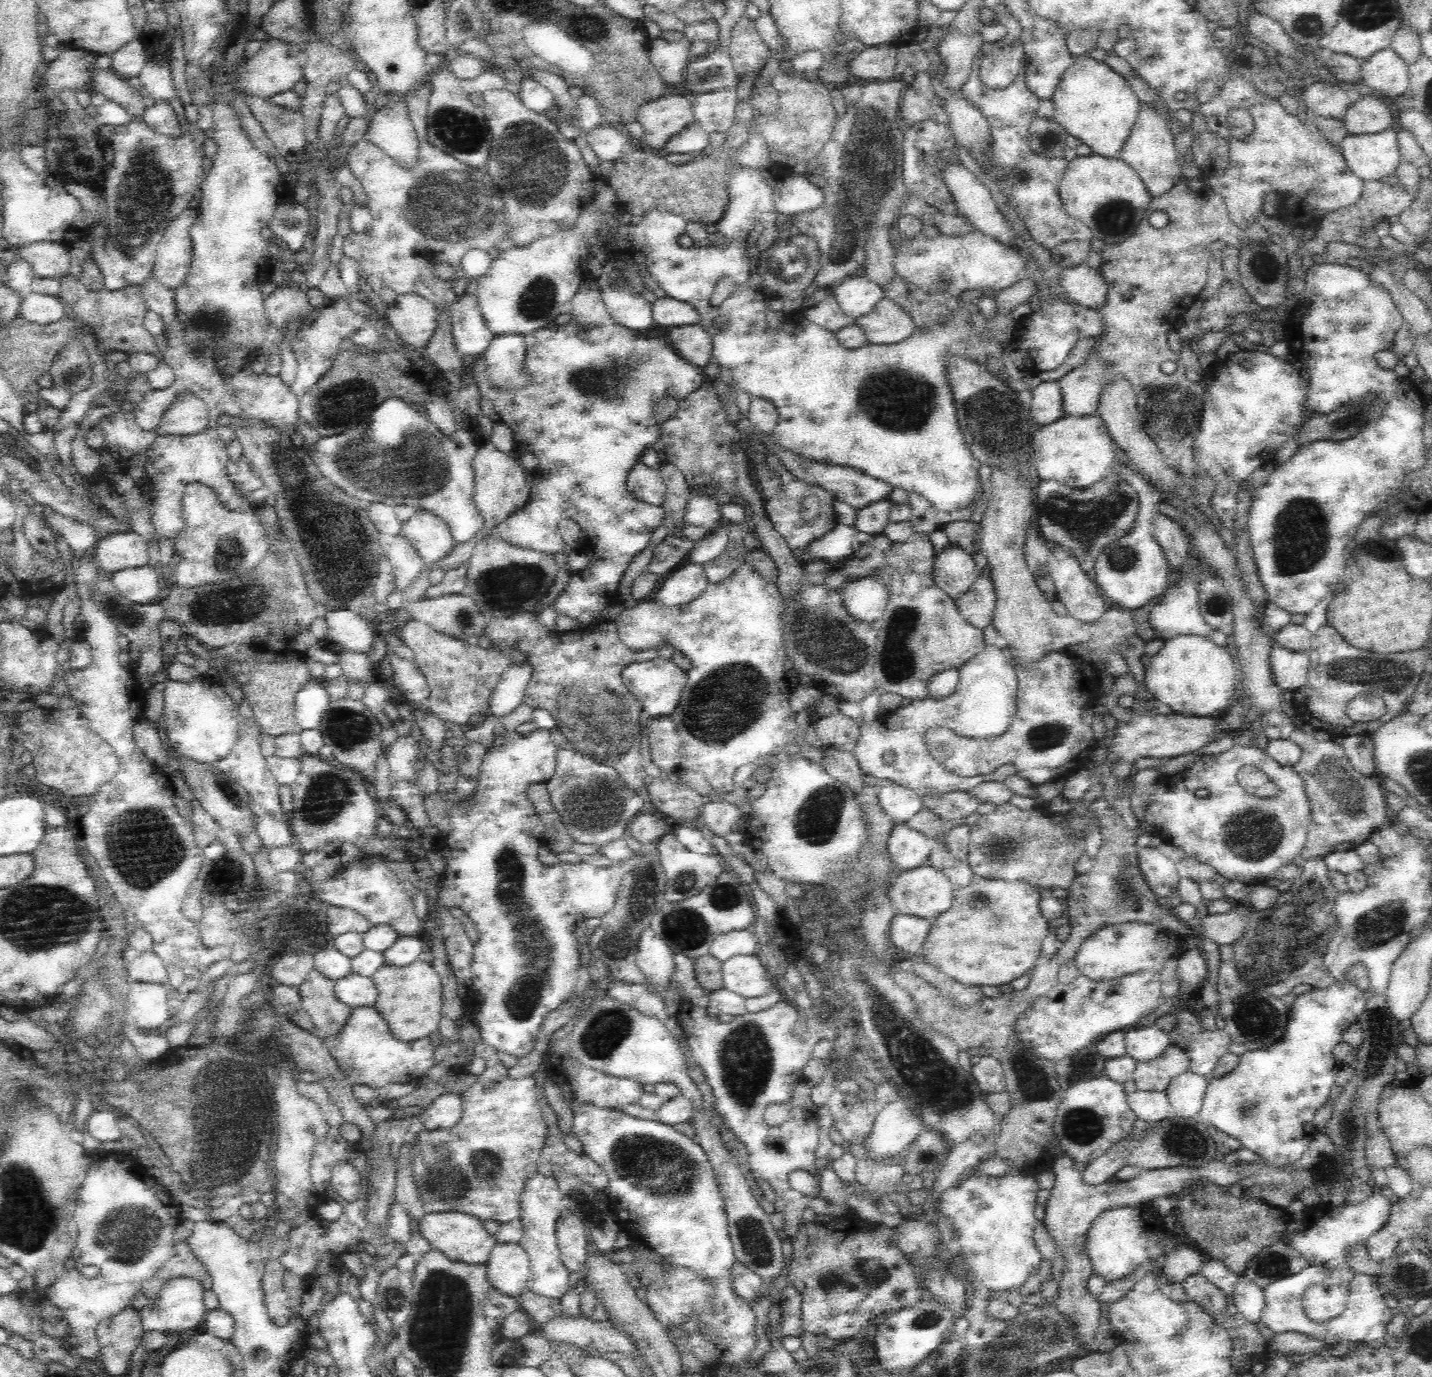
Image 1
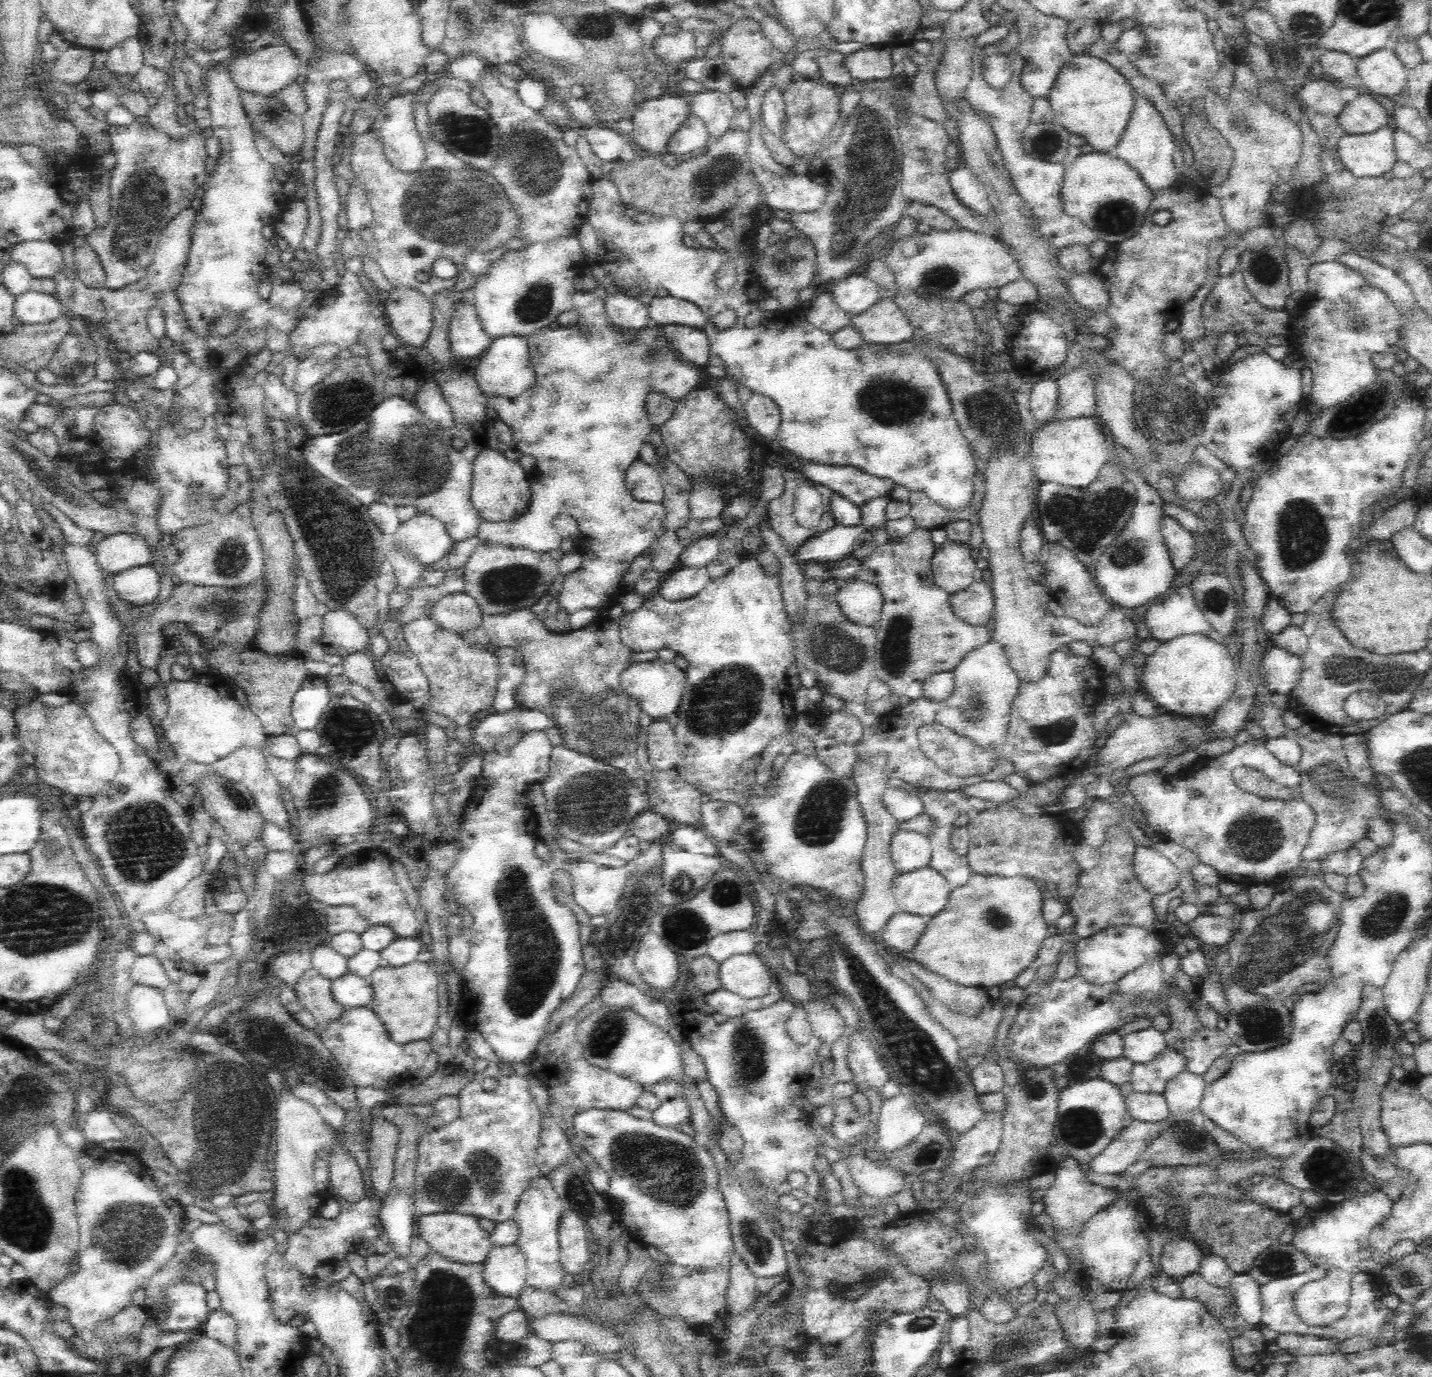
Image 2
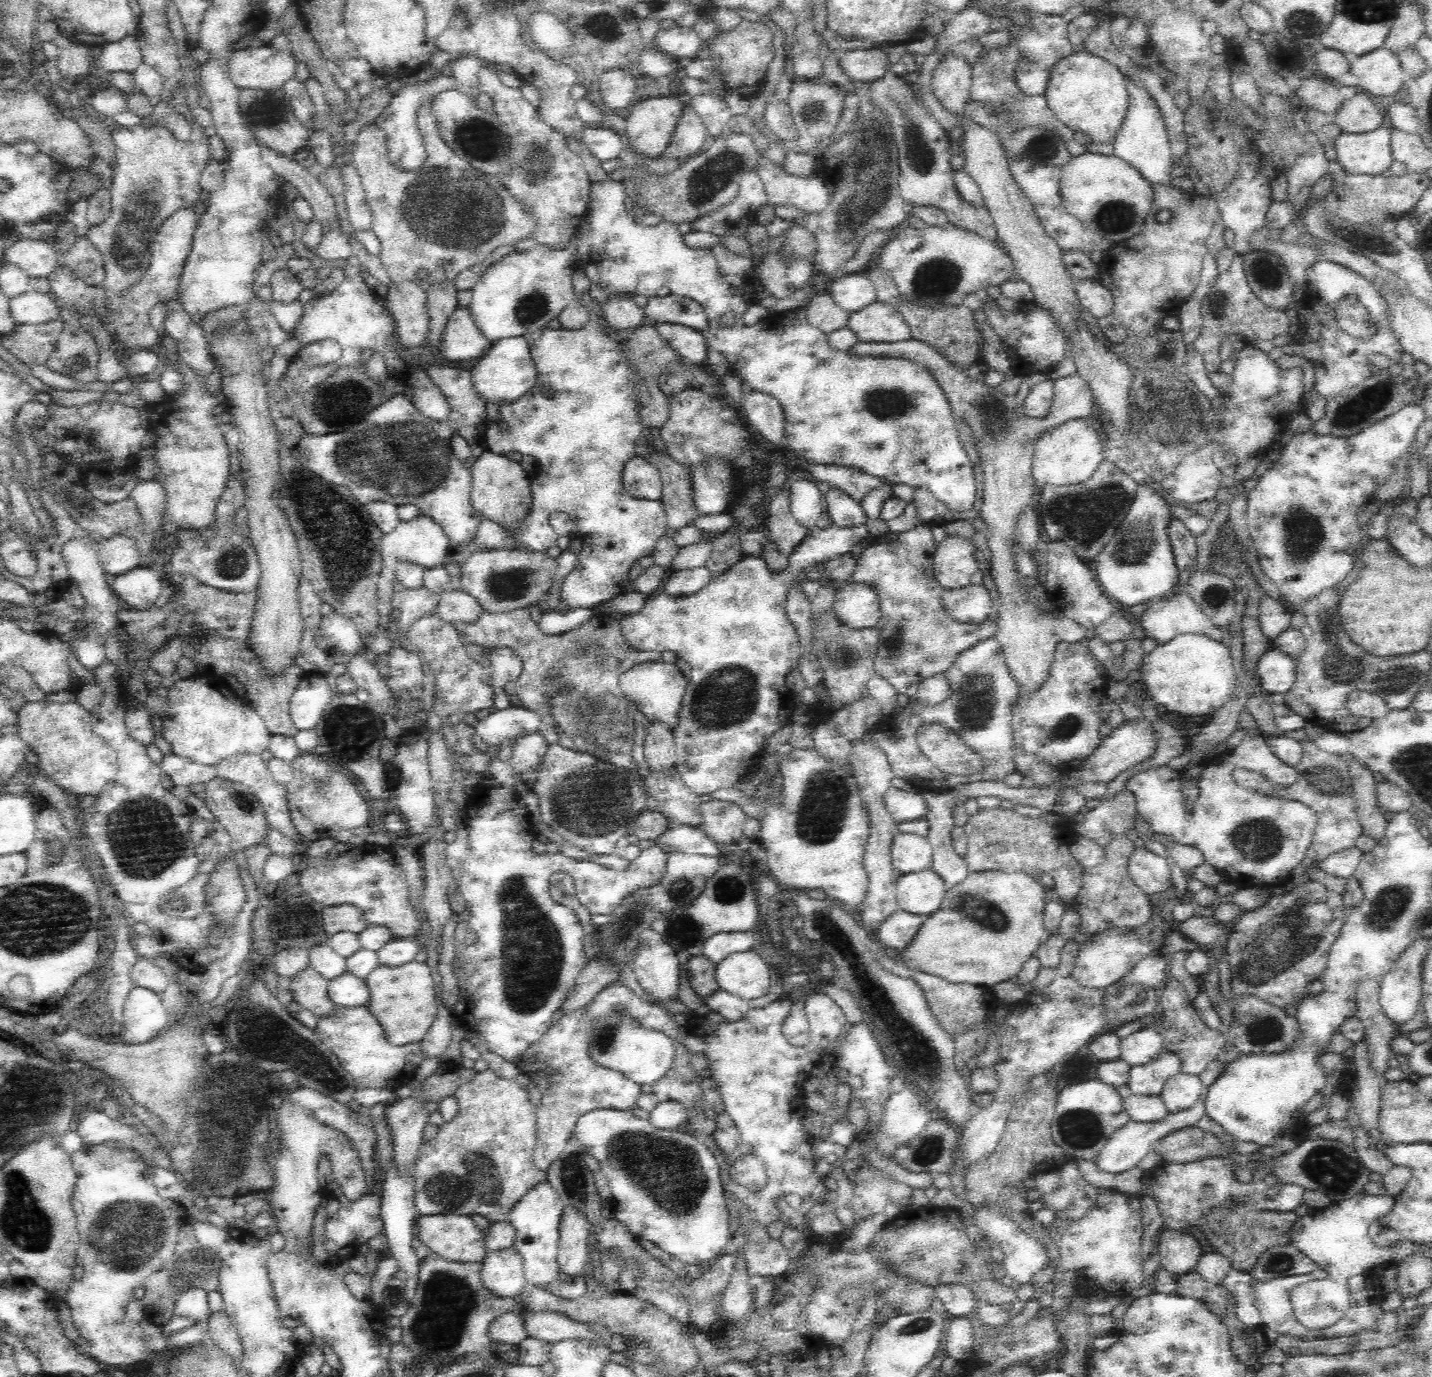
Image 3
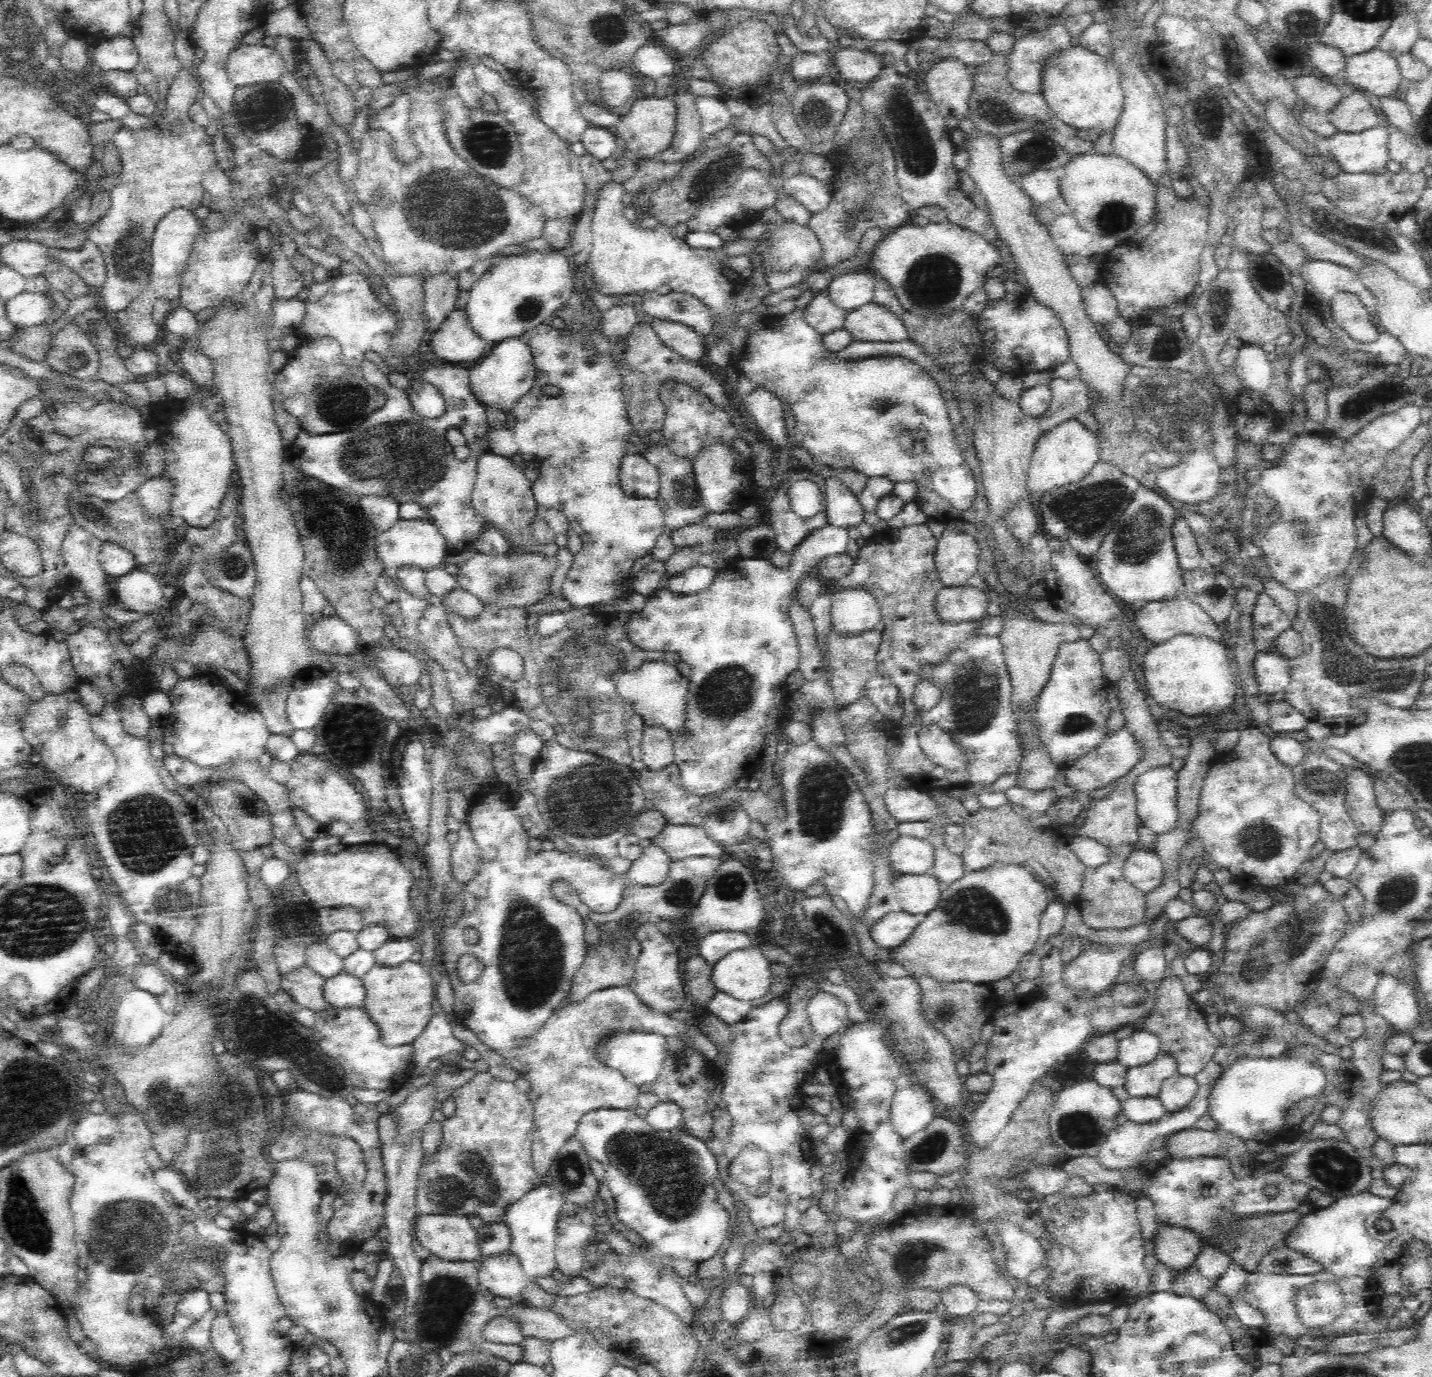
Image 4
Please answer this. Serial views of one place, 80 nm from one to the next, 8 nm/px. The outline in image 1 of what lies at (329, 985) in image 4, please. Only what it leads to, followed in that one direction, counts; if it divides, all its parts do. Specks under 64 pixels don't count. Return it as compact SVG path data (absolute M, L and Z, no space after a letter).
M350 972L342 979L334 981L334 993L338 1000L348 1007L374 1007L378 989L374 988L372 978Z

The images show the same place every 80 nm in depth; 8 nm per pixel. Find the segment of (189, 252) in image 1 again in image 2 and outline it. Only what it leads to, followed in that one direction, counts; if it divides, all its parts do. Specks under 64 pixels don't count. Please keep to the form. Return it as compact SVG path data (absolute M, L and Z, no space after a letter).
M189 207L174 216L160 233L153 262L144 276L138 282L128 284L120 290L112 290L106 286L88 288L68 267L62 268L53 278L56 283L54 295L60 301L61 314L69 317L71 321L82 318L98 323L111 340L114 351L128 352L131 356L144 351L162 353L164 345L150 333L146 316L155 306L155 298L160 293L175 291L181 282L191 248L191 233L196 214L197 212Z

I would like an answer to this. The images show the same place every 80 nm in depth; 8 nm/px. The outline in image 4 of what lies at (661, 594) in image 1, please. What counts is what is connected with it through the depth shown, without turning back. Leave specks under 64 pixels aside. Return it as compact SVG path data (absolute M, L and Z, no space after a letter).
M700 565L692 566L692 568L688 568L680 574L672 575L666 588L681 595L696 594L708 588L714 582L716 573L716 568Z

